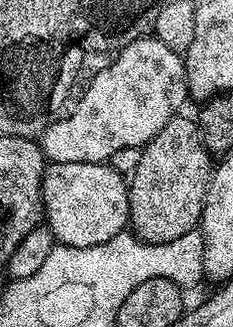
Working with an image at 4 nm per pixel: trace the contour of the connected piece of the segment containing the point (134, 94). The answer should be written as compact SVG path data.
M155 37L126 45L114 62L93 76L76 108L53 121L38 137L48 163L108 163L118 149L142 149L166 121L181 114L180 106L190 99L181 54Z

